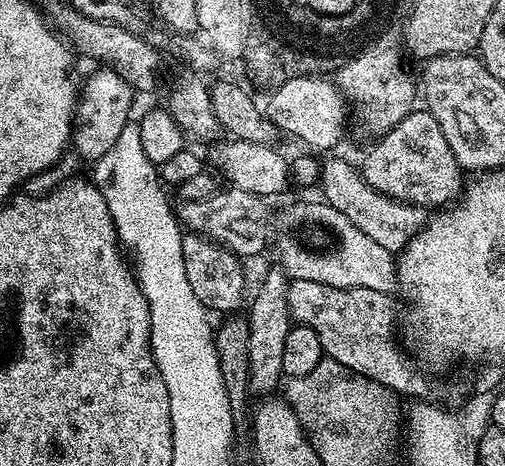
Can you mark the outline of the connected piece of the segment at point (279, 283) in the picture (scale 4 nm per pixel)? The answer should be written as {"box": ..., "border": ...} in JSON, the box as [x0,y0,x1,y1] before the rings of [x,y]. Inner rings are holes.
{"box":[246,267,292,395],"border":[[[274,267],[263,277],[255,298],[251,301],[251,314],[246,314],[248,327],[248,367],[250,369],[250,392],[259,395],[271,395],[284,380],[281,358],[285,348],[285,335],[292,327],[291,312],[287,302],[289,278],[282,268]]]}

